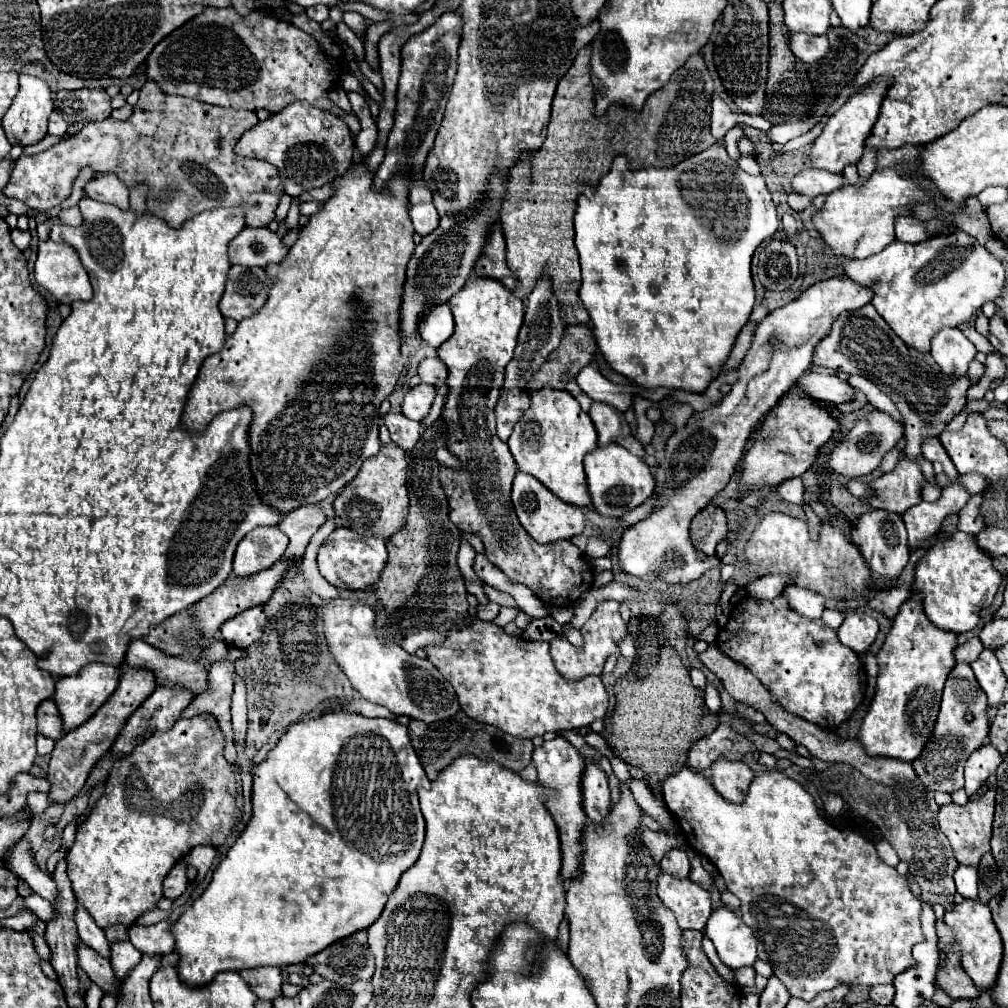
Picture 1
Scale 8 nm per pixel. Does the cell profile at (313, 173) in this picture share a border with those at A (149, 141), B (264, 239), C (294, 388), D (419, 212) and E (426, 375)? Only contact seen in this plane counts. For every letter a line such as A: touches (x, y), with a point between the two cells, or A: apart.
A: touches (259, 158)
B: apart
C: touches (344, 173)
D: apart
E: apart

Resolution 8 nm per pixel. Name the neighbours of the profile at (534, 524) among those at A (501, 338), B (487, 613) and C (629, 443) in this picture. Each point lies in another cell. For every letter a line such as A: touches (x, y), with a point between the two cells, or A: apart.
A: touches (520, 522)
B: apart
C: apart

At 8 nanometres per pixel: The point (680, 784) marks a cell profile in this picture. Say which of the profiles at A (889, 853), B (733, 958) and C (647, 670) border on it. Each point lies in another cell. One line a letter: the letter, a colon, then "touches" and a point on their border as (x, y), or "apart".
A: touches (881, 858)
B: touches (752, 932)
C: touches (665, 778)

